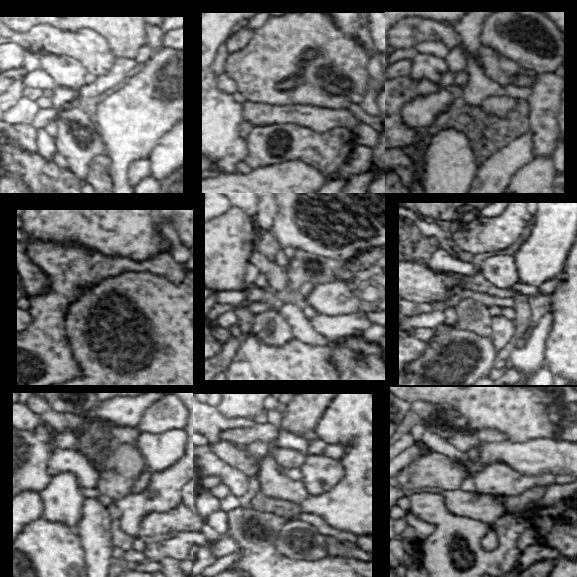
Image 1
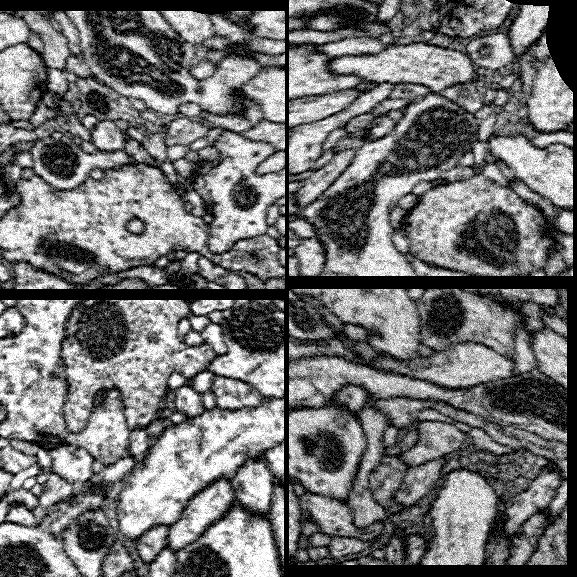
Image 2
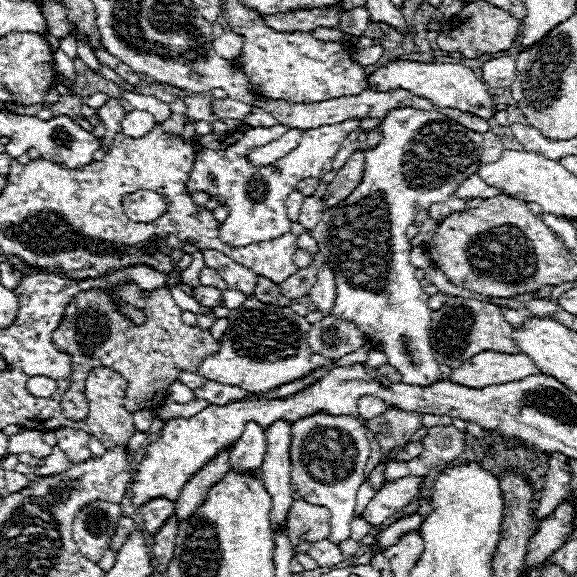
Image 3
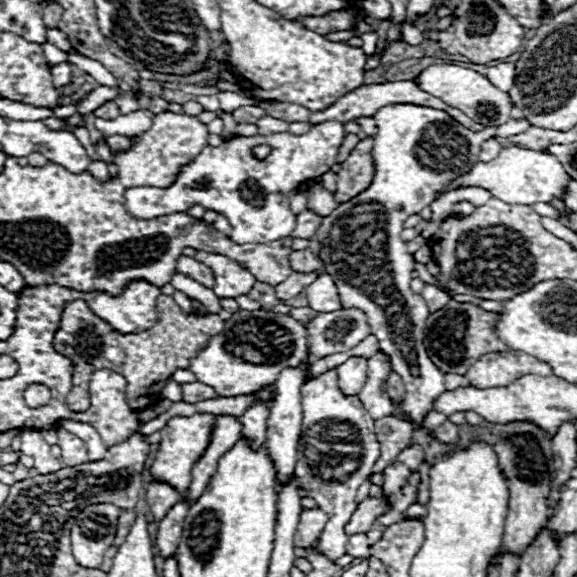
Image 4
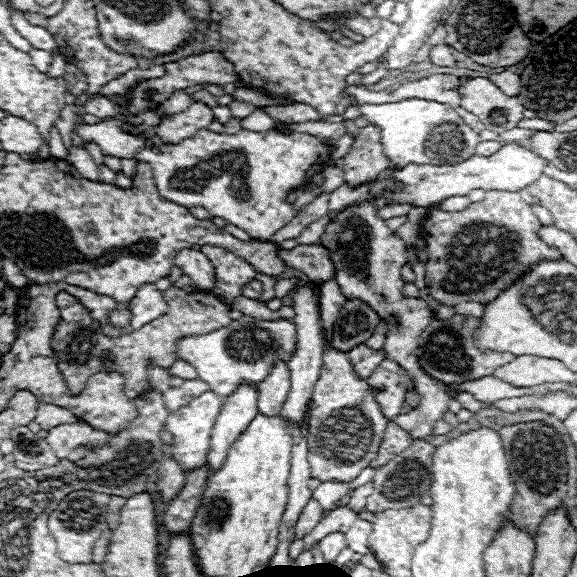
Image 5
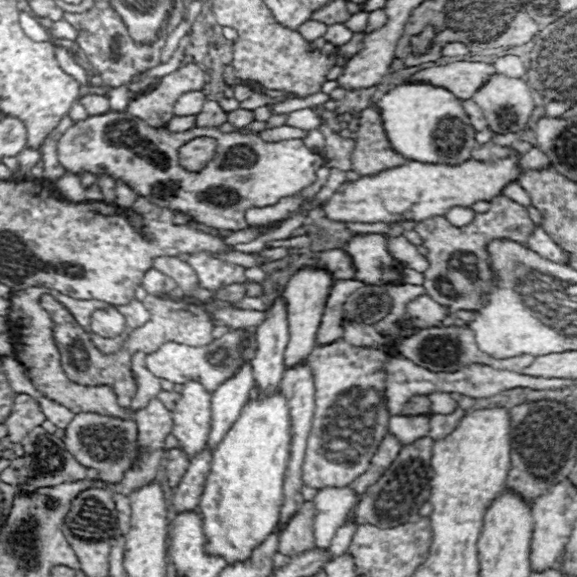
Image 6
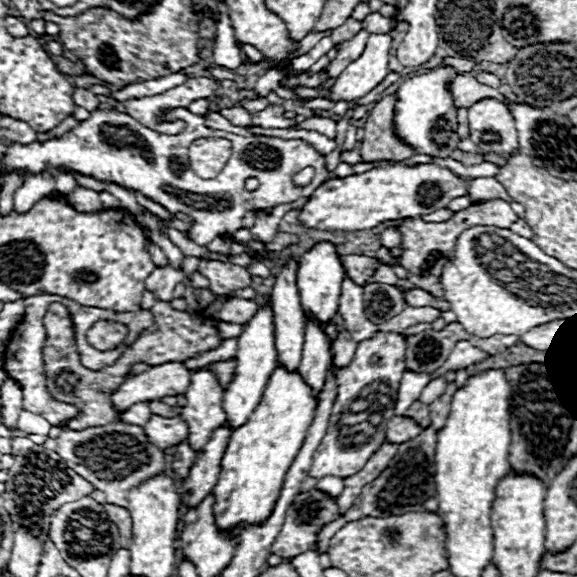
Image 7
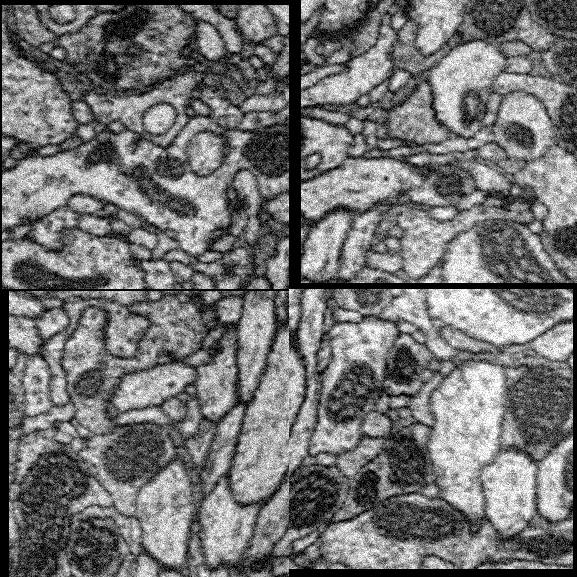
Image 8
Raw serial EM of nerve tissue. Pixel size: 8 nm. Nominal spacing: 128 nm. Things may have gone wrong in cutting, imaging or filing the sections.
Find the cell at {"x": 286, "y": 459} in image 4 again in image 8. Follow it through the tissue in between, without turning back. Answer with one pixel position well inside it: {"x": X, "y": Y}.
{"x": 320, "y": 263}

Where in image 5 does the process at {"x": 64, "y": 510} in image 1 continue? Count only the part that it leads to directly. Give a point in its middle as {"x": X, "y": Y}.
{"x": 273, "y": 392}

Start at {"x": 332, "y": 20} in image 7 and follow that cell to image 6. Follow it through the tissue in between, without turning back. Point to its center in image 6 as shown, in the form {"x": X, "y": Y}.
{"x": 335, "y": 13}

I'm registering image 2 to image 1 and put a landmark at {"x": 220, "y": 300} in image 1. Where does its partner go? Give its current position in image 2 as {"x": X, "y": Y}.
{"x": 9, "y": 133}

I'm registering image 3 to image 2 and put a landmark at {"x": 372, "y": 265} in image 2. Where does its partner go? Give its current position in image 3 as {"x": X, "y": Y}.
{"x": 387, "y": 284}

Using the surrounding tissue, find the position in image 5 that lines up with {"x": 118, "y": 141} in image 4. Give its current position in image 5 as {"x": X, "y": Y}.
{"x": 118, "y": 135}

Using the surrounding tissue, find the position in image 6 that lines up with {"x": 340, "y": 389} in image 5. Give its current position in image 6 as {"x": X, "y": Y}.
{"x": 334, "y": 382}

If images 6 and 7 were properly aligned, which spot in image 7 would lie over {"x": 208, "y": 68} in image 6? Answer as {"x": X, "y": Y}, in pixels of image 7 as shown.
{"x": 218, "y": 79}

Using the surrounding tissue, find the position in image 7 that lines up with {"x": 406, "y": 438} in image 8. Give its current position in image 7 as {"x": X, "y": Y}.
{"x": 419, "y": 446}

